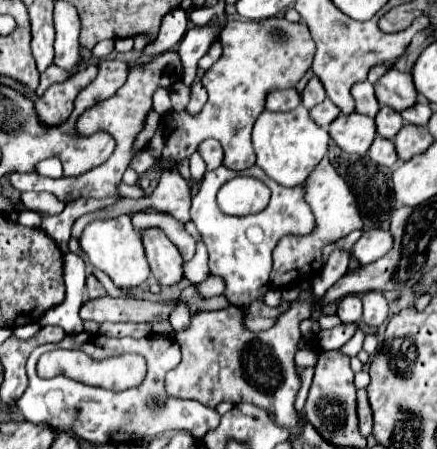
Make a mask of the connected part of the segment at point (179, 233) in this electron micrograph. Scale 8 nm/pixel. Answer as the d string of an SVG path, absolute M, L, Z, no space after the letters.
M138 212L132 216L132 226L136 230L140 230L140 224L148 224L150 228L158 228L162 230L180 250L184 260L190 260L194 256L196 250L196 242L192 240L192 236L184 230L184 224L168 214L156 214L156 212Z

